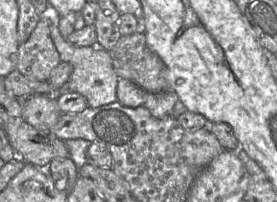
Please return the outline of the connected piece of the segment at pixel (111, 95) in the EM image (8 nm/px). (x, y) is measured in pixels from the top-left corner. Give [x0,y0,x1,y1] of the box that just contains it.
[50,24,119,108]

